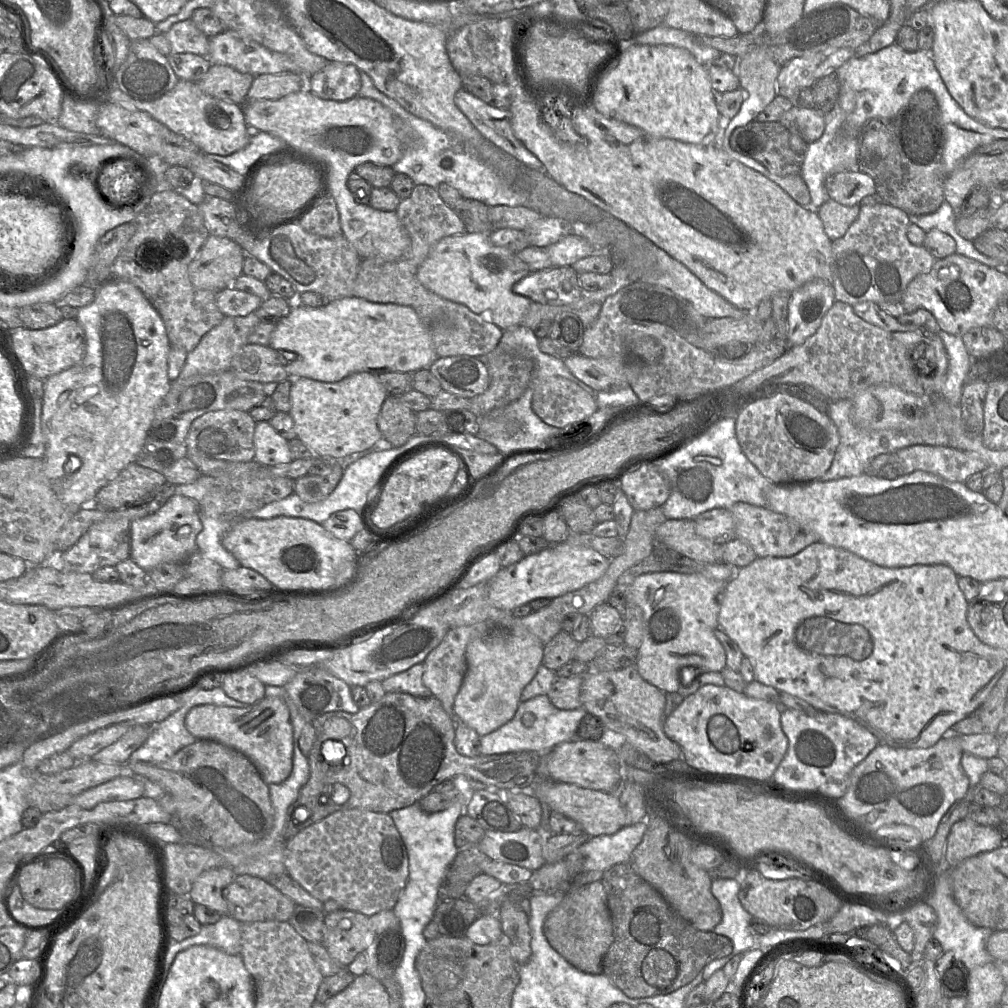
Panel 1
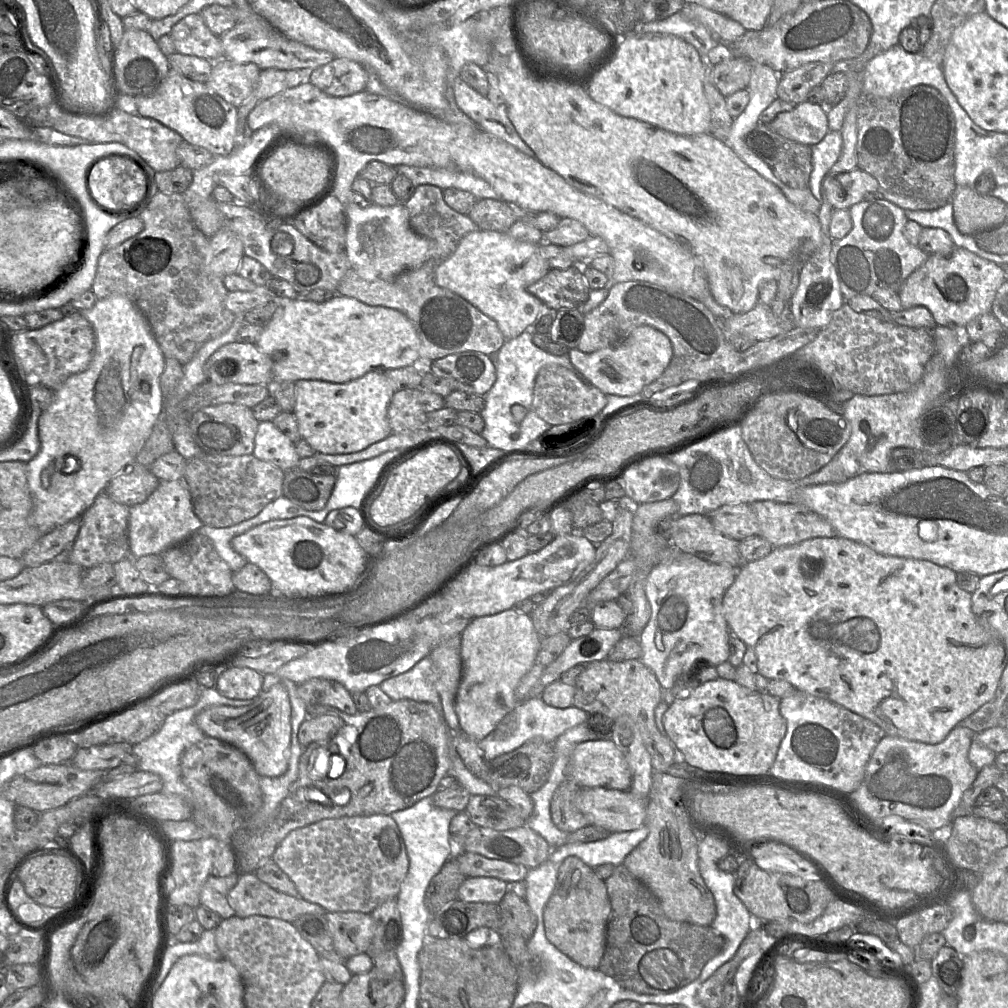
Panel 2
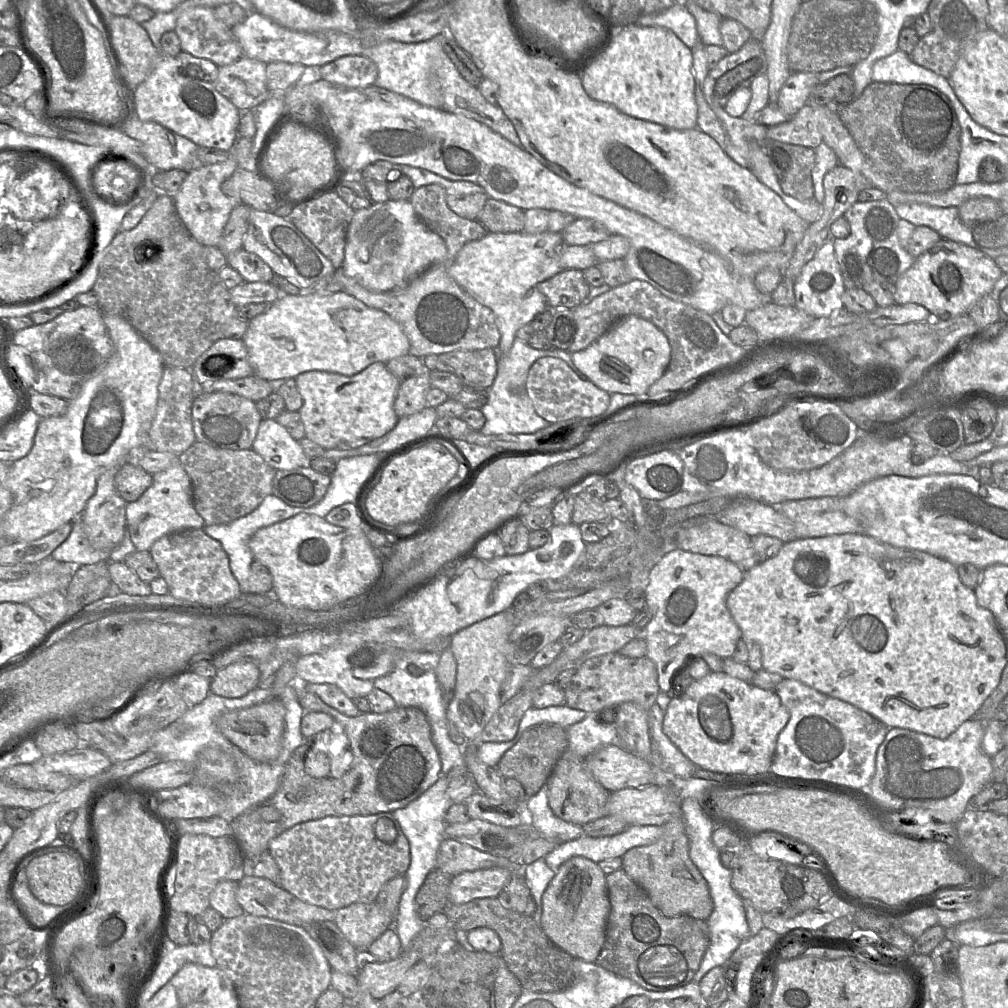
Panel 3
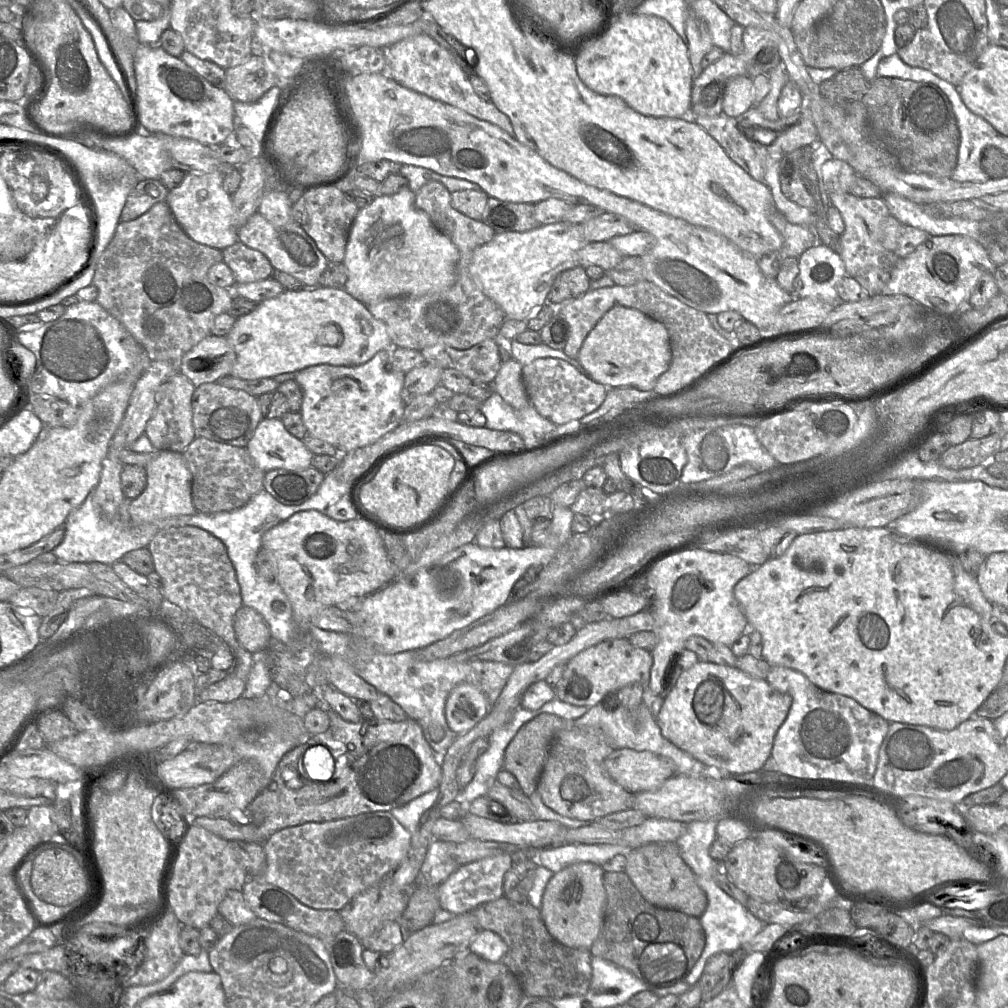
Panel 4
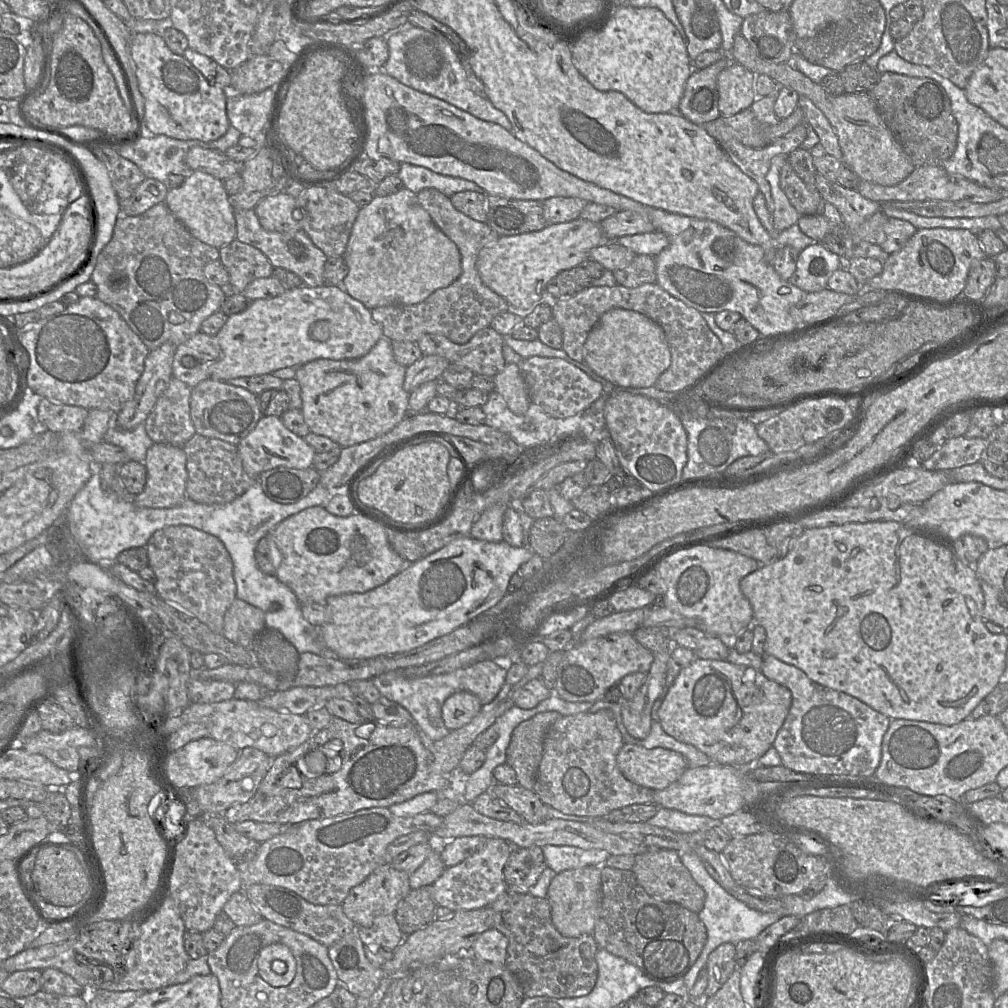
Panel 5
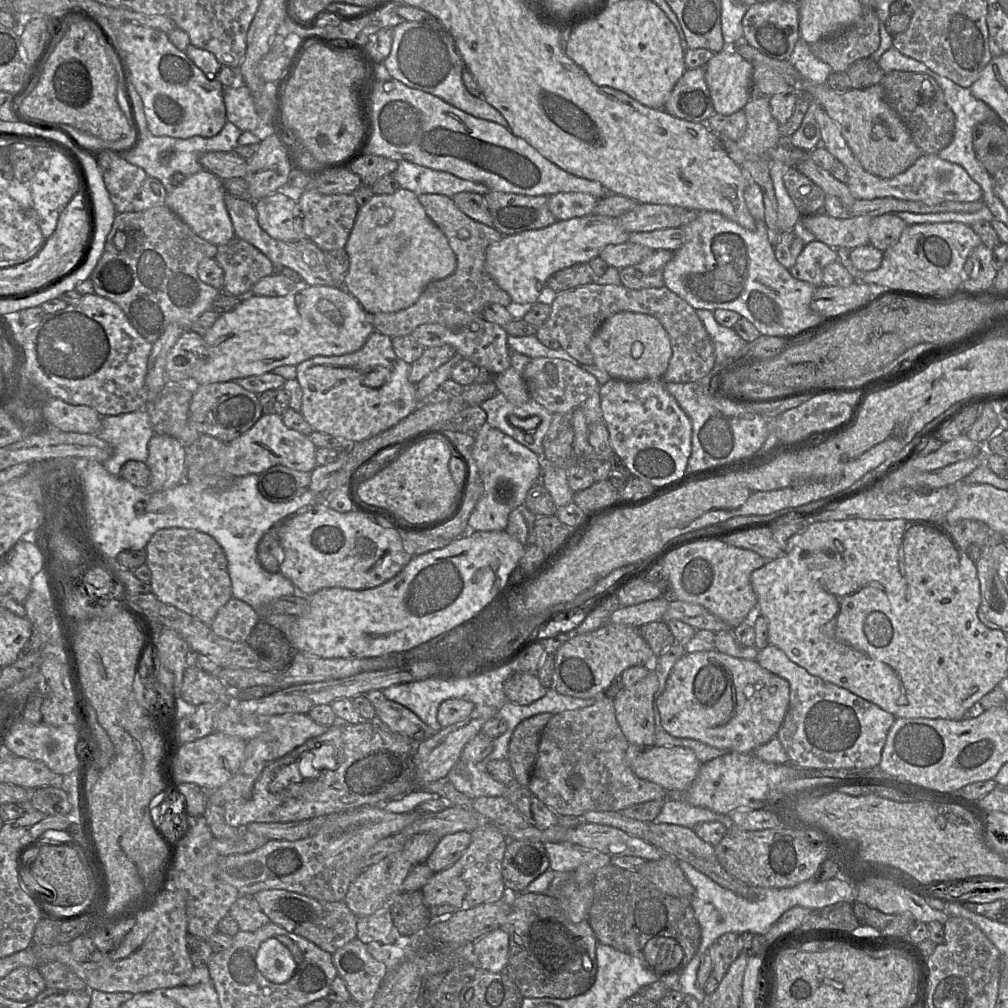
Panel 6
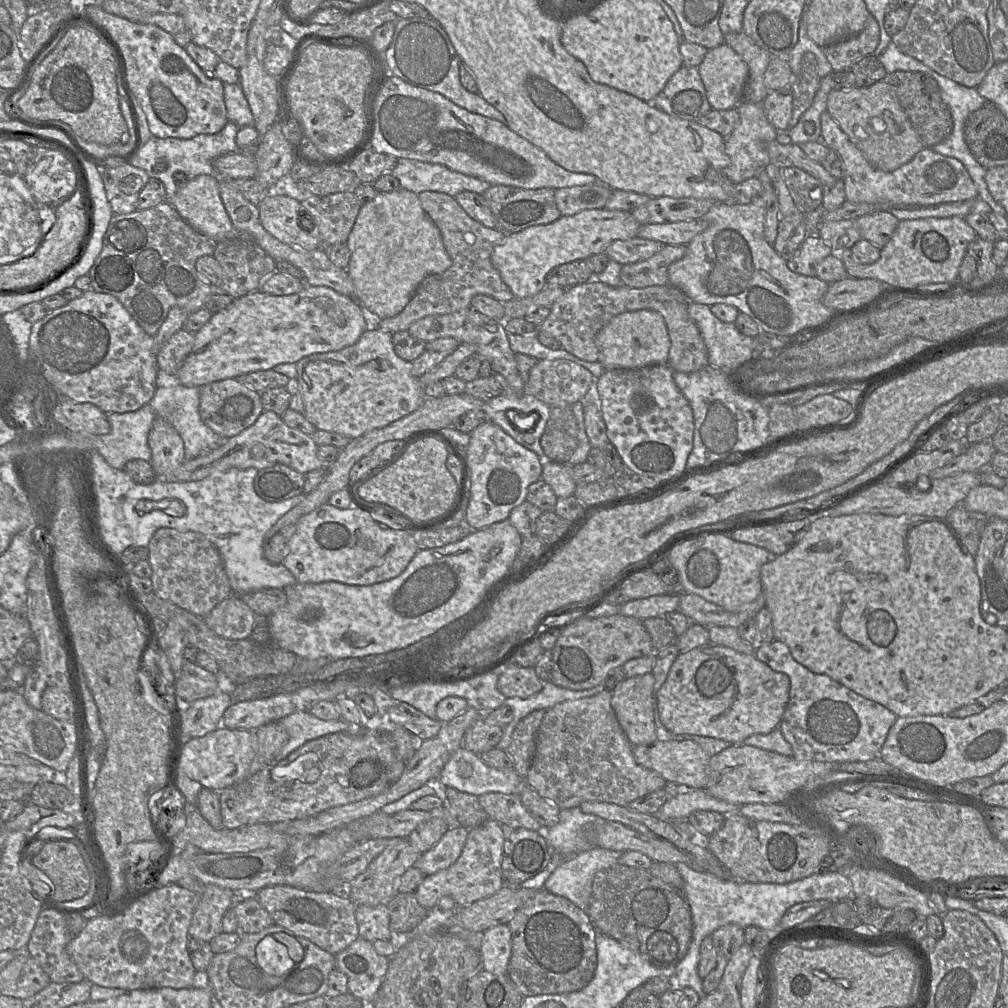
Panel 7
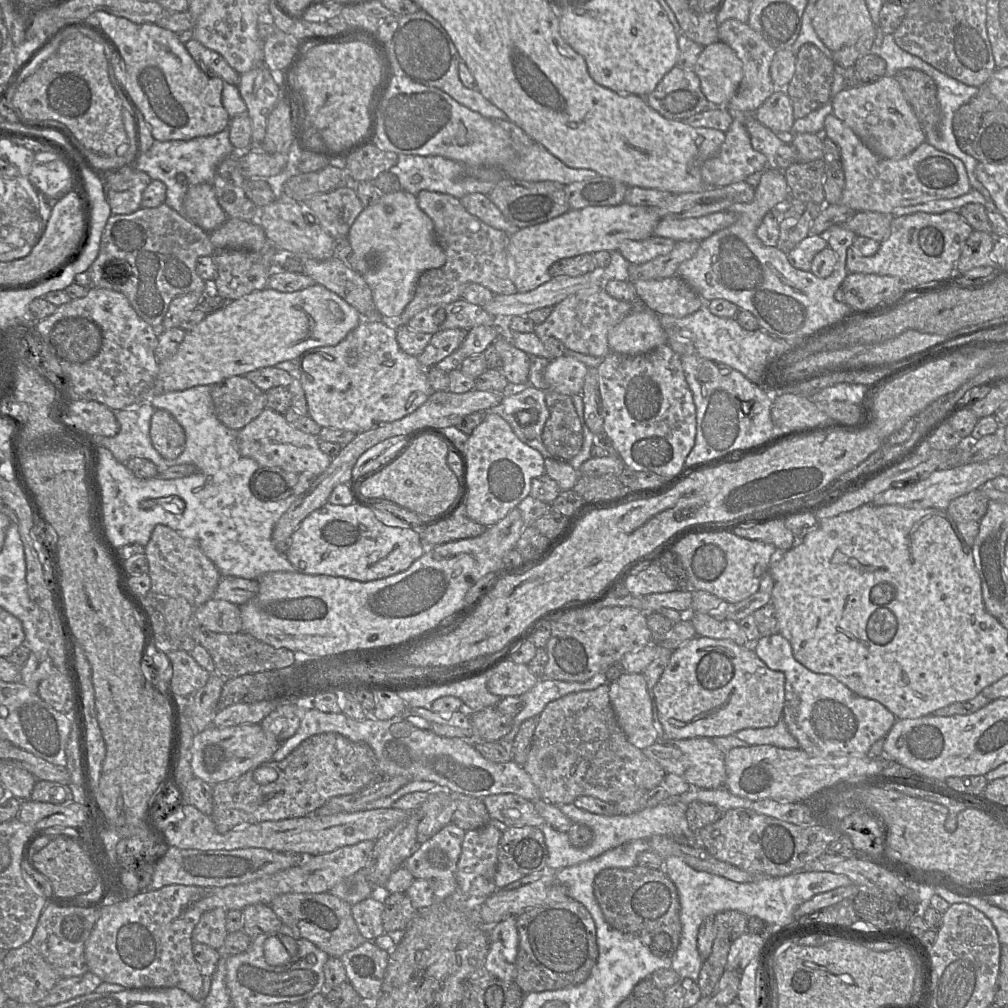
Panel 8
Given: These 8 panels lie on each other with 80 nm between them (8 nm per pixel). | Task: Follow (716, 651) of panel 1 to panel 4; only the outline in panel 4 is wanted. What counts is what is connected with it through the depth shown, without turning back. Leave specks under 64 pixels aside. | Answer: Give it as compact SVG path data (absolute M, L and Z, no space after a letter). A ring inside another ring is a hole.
M701 548L668 554L652 566L647 575L648 585L653 589L649 610L655 619L653 632L658 637L658 643L651 651L653 665L649 684L644 688L643 705L649 706L651 710L654 699L665 691L666 675L677 663L679 652L685 648L685 642L689 637L701 636L712 644L723 644L731 647L742 634L749 630L748 621L734 597L734 587L742 578L753 571L753 567L758 566L751 566L731 554L711 552Z

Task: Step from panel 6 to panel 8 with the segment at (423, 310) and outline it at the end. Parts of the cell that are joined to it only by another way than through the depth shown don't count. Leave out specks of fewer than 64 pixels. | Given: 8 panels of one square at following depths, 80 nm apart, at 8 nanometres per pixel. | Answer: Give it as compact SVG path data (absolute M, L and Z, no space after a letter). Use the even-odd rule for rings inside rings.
M422 190L417 195L419 208L432 220L437 242L446 256L445 264L440 268L424 271L418 278L413 299L405 307L401 315L391 321L393 325L407 325L409 320L420 311L437 304L449 304L462 298L466 284L477 283L488 288L494 295L511 295L517 292L514 283L509 278L506 249L509 236L501 230L494 229L474 215L468 213L457 199L449 194Z

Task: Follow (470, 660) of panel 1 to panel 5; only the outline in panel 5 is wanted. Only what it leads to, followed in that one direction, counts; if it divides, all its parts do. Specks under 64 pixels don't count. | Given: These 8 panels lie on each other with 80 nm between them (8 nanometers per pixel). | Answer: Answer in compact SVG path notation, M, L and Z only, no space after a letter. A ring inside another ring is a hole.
M470 692L452 694L442 705L442 720L449 730L456 730L468 724L480 711L479 699Z

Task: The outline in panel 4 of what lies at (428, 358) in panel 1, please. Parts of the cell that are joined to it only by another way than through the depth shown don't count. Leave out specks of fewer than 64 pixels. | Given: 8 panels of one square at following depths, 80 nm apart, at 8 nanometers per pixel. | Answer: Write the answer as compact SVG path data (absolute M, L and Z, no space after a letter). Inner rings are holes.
M321 286L309 291L284 290L276 297L258 303L252 312L236 318L232 329L225 337L236 354L229 376L246 380L296 373L319 364L358 366L369 361L379 351L392 348L386 325L374 318L365 304L352 297L343 288Z

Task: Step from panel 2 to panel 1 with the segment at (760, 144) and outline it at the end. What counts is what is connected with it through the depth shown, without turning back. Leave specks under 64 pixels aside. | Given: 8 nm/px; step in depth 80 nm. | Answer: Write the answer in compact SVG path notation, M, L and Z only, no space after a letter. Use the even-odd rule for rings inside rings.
M756 119L738 127L732 133L730 144L736 152L750 157L778 176L800 175L805 153L798 153L790 147L790 132L779 121L761 122Z

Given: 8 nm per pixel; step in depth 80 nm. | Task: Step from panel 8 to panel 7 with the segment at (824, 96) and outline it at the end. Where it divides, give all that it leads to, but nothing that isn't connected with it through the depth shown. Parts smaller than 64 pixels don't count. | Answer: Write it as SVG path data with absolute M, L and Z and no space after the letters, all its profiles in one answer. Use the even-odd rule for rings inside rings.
M805 53L801 59L800 69L794 75L789 87L793 95L792 117L789 129L799 122L801 116L812 105L814 97L820 87L821 78L818 75L818 65L815 55Z

